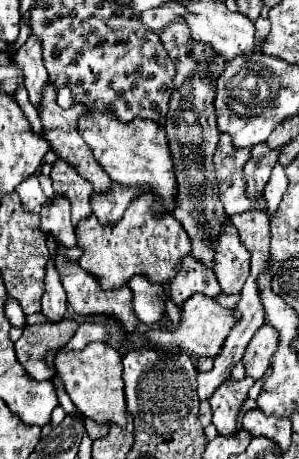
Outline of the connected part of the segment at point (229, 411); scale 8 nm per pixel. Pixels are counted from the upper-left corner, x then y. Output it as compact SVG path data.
M249 377L243 381L233 381L233 379L225 379L217 391L211 395L209 403L213 409L213 425L217 427L217 431L221 435L229 435L231 431L237 429L235 419L237 419L237 411L243 403L243 399L247 397L249 387L255 381L251 381Z

